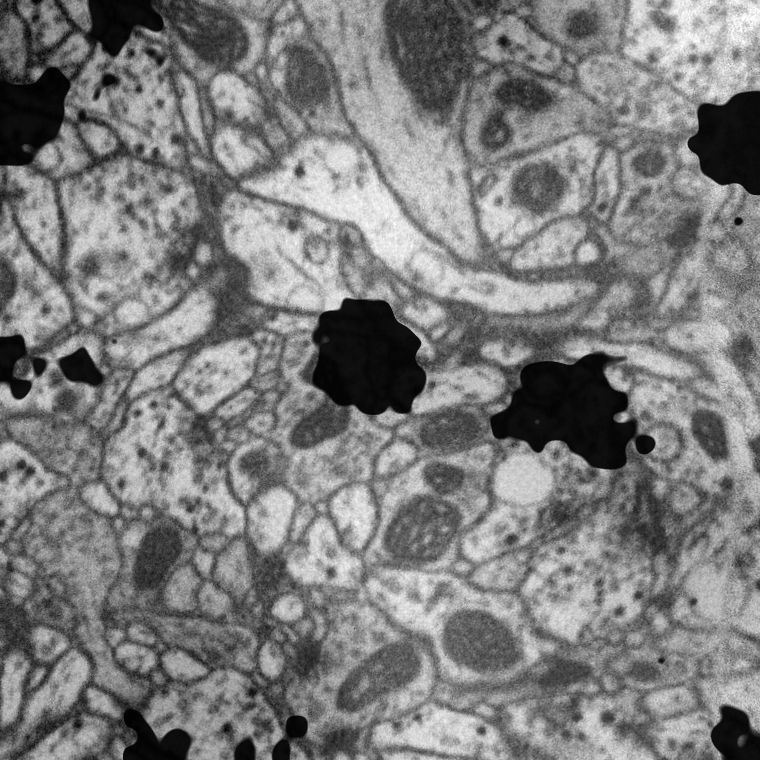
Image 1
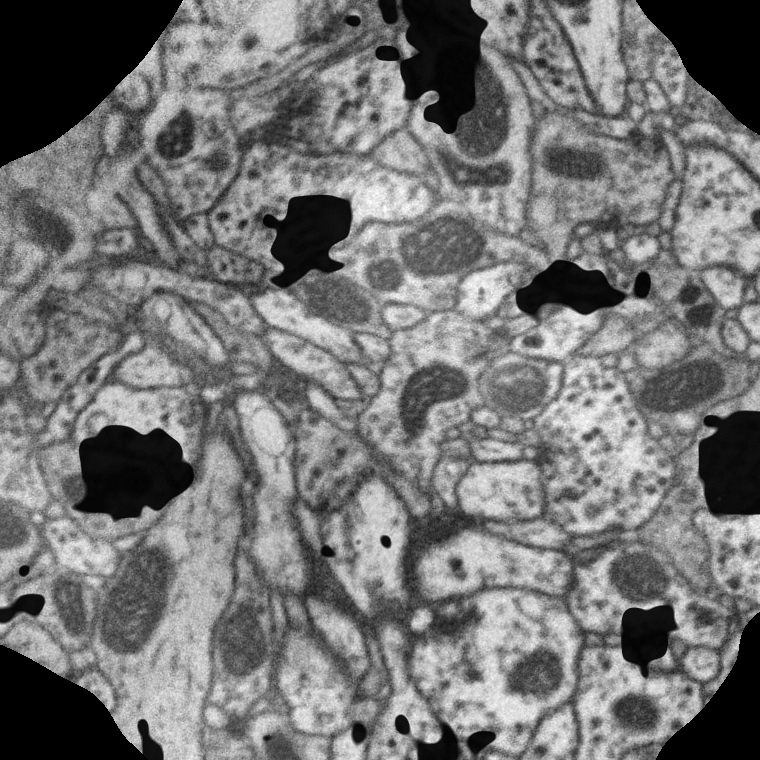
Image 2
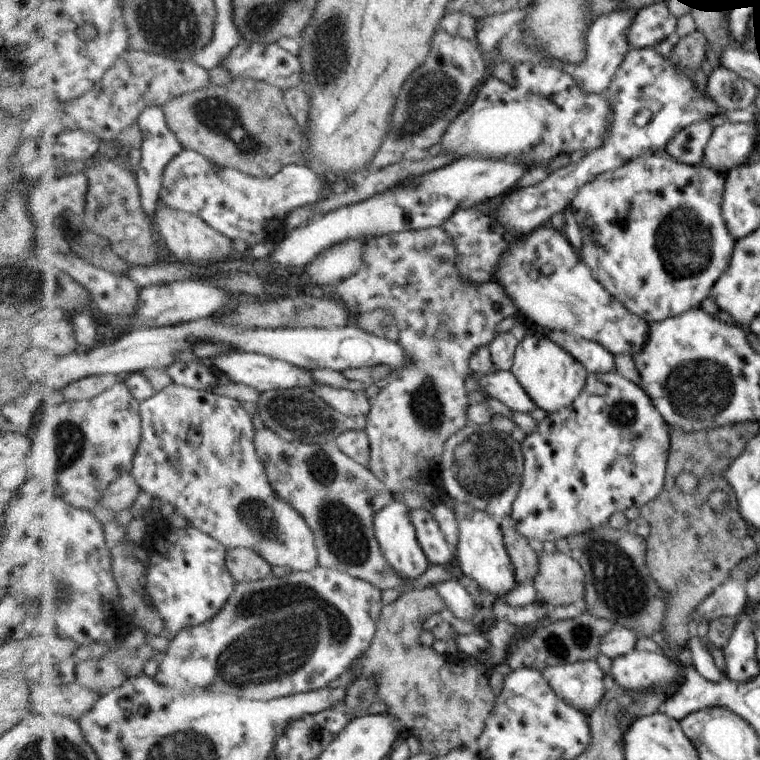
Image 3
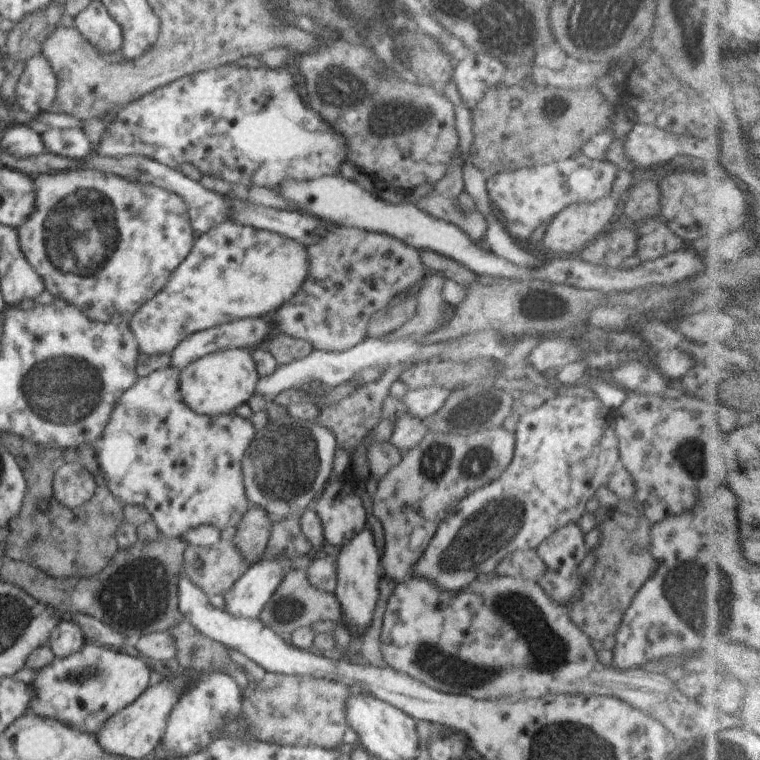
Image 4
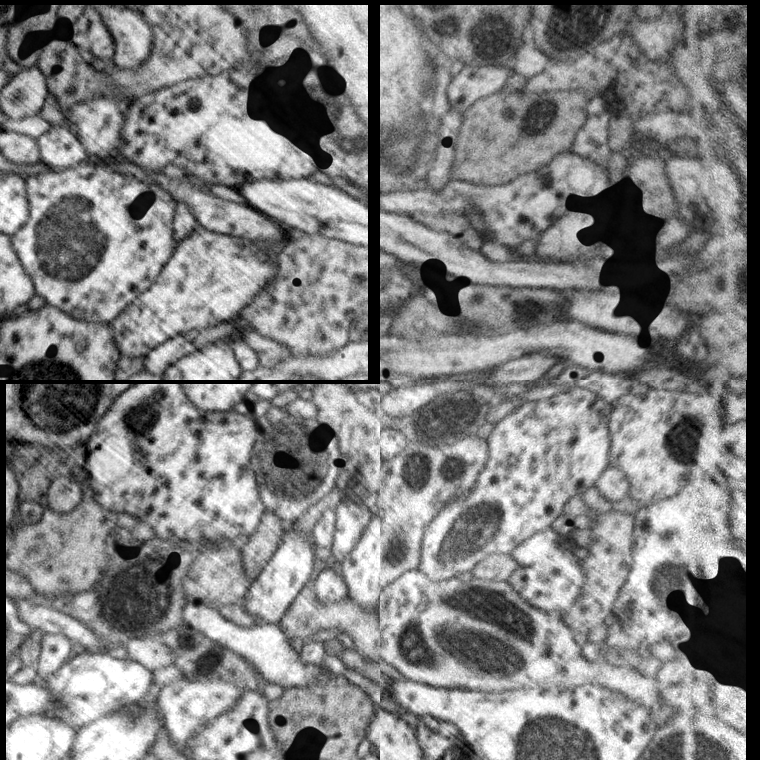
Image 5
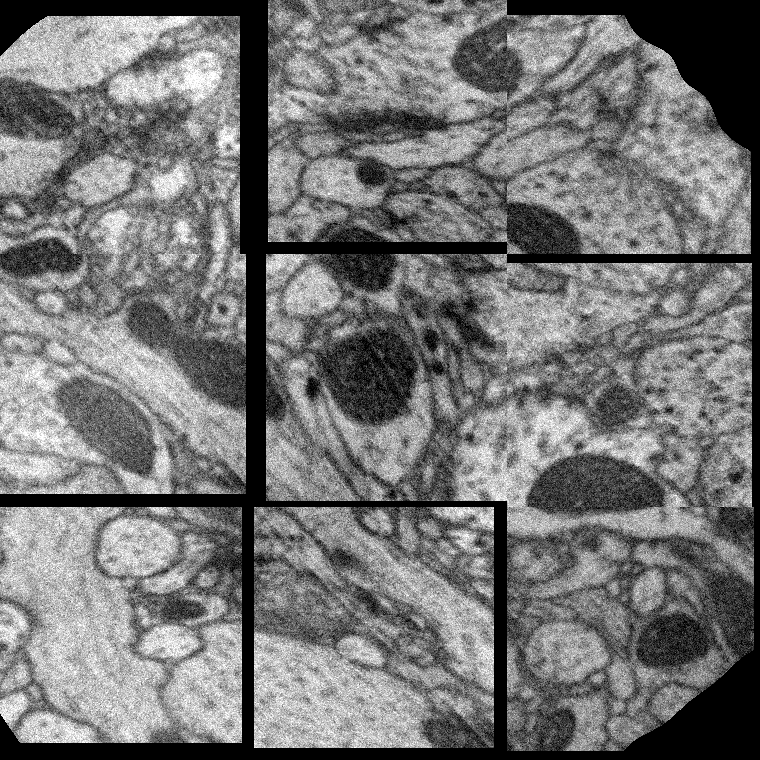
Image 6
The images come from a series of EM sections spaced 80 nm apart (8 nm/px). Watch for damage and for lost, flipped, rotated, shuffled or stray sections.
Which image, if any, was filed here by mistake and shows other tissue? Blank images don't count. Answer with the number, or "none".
6

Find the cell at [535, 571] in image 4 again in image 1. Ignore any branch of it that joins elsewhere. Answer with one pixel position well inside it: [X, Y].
[502, 574]

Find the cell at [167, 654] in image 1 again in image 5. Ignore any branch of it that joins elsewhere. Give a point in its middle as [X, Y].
[188, 706]

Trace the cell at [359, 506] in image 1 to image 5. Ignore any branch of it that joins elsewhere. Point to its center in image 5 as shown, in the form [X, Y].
[364, 571]

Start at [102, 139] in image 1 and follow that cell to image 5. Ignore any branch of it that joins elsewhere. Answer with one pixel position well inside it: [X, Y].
[60, 149]

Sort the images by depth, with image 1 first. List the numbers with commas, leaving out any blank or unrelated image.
1, 2, 3, 5, 4

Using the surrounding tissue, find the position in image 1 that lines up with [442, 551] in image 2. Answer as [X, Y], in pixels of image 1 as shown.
[234, 296]

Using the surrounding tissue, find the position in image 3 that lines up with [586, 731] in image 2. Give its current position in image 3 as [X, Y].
[757, 234]

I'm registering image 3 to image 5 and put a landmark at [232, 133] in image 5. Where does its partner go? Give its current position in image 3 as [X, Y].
[511, 122]

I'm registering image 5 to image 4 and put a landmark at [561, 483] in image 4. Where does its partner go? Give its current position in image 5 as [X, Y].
[537, 488]

